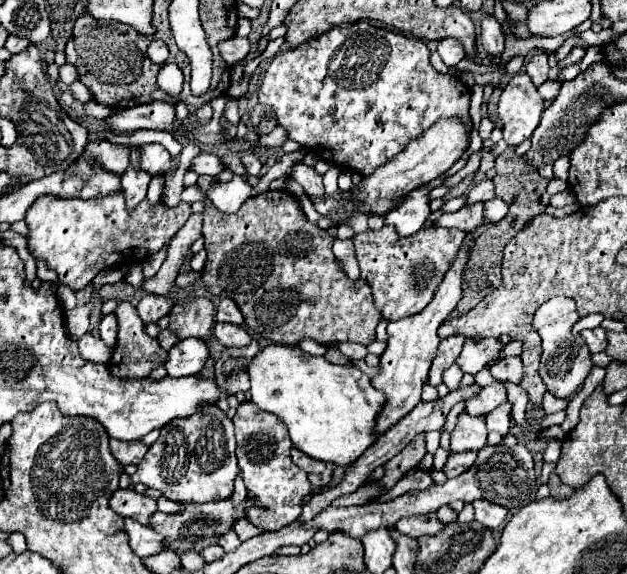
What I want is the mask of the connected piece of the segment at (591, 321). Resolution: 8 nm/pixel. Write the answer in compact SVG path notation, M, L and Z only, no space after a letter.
M592 313L592 315L584 317L584 319L580 319L580 323L574 325L574 331L582 331L584 327L598 327L602 321L604 321L602 313Z

